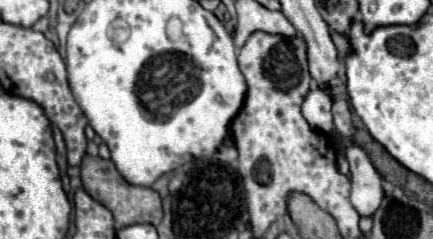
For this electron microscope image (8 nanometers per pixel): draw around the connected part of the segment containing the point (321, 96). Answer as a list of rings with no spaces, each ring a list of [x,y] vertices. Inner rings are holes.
[[[312,87],[312,91],[306,95],[306,101],[302,103],[302,115],[312,127],[312,131],[332,135],[334,125],[332,125],[332,99],[328,91],[322,91],[318,87]]]

